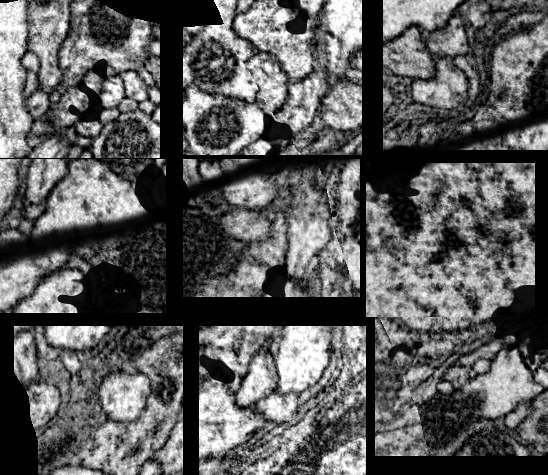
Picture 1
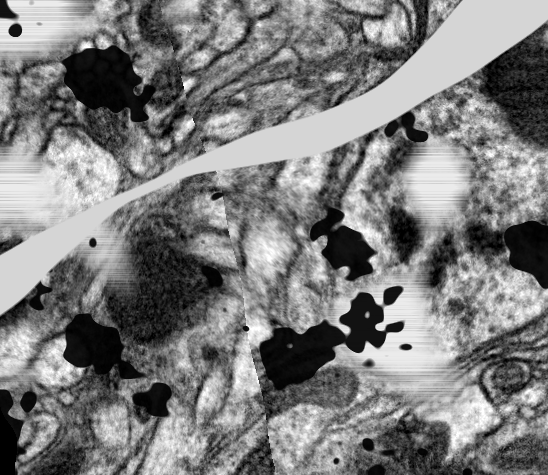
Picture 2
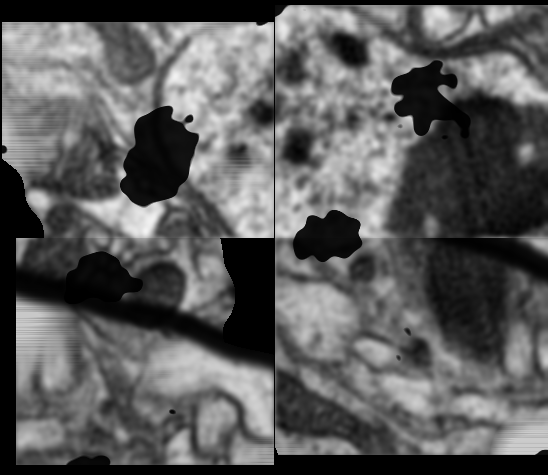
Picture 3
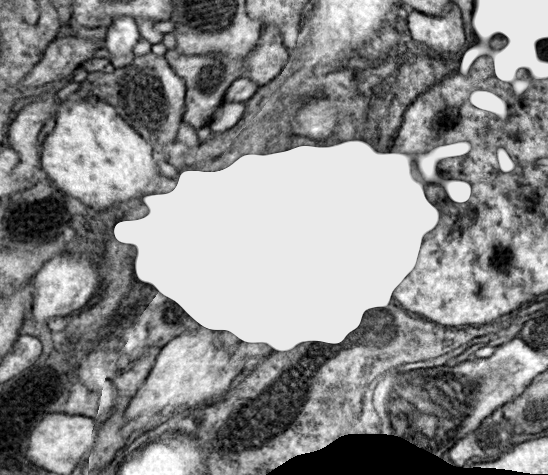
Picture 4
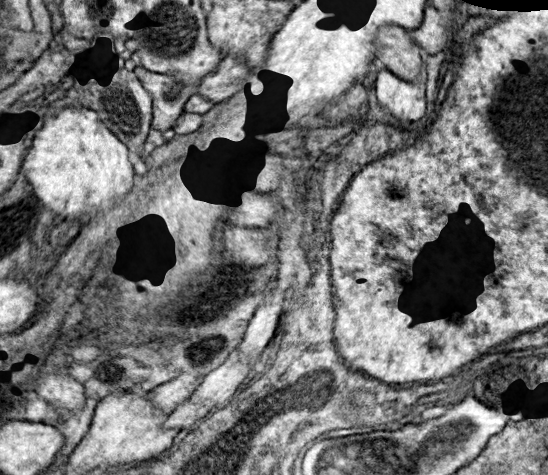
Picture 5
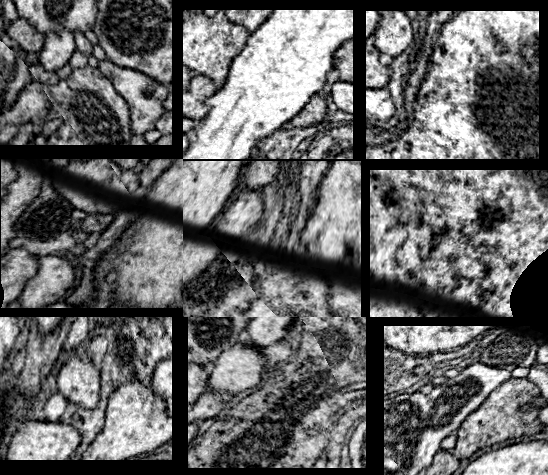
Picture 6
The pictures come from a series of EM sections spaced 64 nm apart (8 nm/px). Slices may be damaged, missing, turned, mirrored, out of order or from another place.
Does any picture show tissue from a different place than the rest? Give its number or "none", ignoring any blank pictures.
none

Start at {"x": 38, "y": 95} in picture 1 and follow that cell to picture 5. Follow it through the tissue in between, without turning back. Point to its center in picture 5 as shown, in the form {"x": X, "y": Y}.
{"x": 42, "y": 18}

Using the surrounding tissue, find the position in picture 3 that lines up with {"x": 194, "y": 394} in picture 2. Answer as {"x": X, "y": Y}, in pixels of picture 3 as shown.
{"x": 381, "y": 336}

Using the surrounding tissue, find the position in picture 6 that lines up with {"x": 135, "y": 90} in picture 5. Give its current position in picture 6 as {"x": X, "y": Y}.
{"x": 104, "y": 89}

